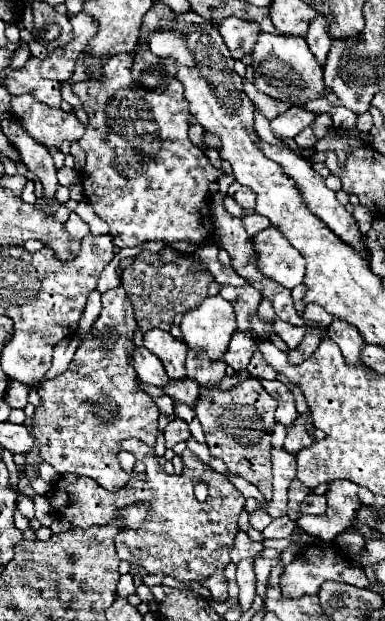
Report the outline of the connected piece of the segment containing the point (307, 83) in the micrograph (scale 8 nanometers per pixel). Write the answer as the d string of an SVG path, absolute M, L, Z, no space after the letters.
M259 33L251 55L255 69L255 87L271 99L303 107L305 103L315 101L325 93L323 69L319 67L317 59L313 59L313 53L309 51L303 37Z

